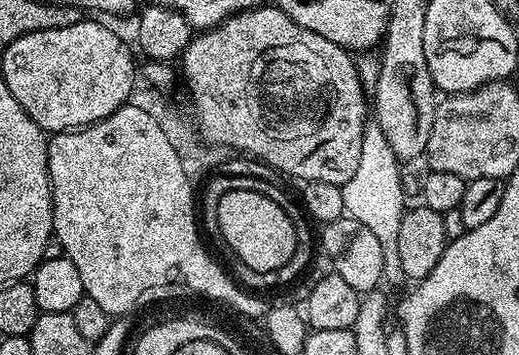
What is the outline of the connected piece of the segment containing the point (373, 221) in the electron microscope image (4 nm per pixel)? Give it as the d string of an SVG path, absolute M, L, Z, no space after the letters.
M378 126L366 127L359 170L355 170L355 178L341 185L341 193L346 213L373 230L379 242L390 246L395 238L399 238L399 226L407 211L407 199L401 185L401 164Z

